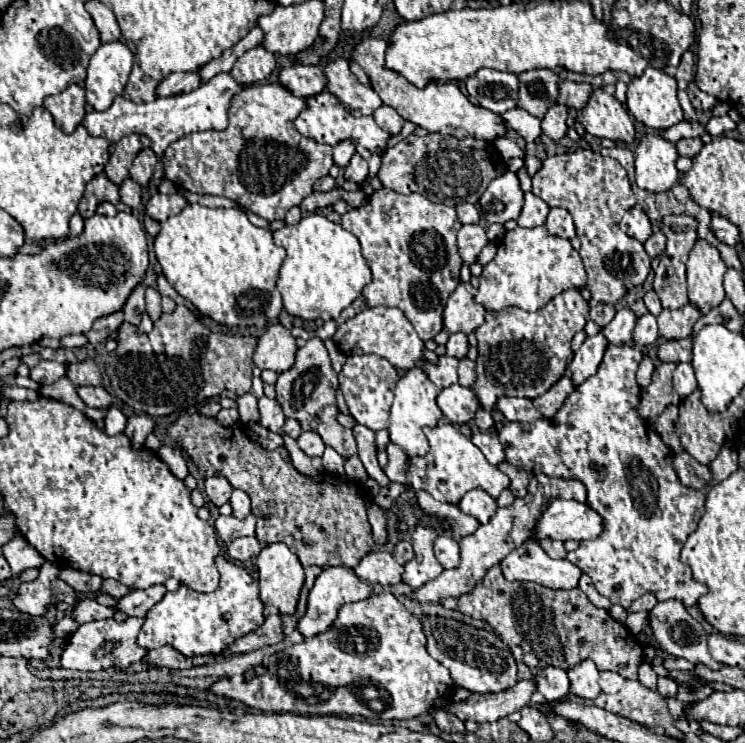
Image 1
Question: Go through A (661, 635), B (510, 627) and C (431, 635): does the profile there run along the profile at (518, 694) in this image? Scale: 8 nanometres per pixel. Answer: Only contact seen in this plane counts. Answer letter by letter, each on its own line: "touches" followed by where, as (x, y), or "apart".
A: apart
B: apart
C: touches (495, 692)

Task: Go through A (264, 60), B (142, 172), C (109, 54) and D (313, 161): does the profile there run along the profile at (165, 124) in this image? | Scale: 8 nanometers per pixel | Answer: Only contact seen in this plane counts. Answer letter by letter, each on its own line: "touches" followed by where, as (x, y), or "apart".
A: touches (235, 80)
B: touches (155, 164)
C: touches (108, 107)
D: touches (199, 131)

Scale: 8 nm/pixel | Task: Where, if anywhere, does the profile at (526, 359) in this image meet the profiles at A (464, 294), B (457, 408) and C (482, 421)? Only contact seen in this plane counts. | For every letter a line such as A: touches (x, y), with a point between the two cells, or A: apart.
A: touches (482, 322)
B: touches (476, 396)
C: touches (487, 409)

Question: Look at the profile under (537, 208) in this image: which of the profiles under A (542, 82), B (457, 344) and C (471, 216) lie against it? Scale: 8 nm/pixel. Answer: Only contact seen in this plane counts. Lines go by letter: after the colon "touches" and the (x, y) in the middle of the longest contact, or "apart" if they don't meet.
A: apart
B: apart
C: apart

